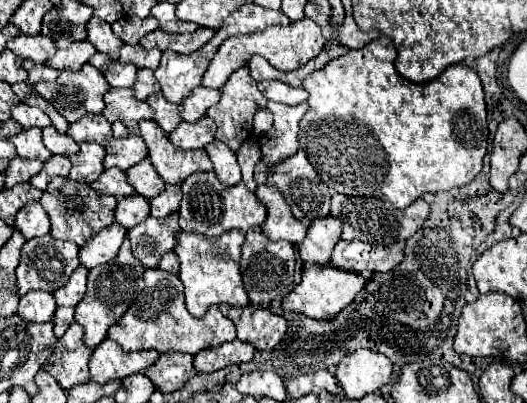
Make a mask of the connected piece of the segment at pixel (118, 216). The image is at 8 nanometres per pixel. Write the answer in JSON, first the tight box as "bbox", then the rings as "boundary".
{"bbox":[115,195,149,229],"boundary":[[[129,195],[129,197],[123,197],[119,203],[117,203],[117,209],[115,209],[115,221],[119,225],[123,225],[125,229],[129,227],[135,227],[139,225],[143,219],[149,217],[149,199],[143,197],[143,195]]]}

